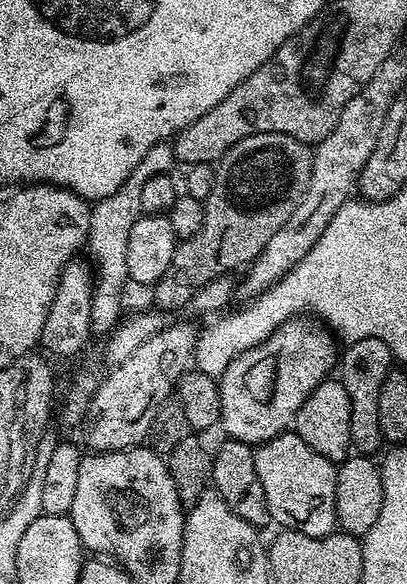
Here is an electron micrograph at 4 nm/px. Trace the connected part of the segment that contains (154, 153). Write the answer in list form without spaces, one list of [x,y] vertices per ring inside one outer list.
[[[158,142],[148,150],[144,159],[133,169],[132,174],[111,196],[104,197],[93,203],[89,216],[89,236],[87,238],[87,251],[90,250],[95,275],[95,287],[92,298],[92,316],[90,317],[90,333],[109,335],[118,326],[124,312],[122,302],[126,286],[129,285],[128,272],[128,239],[136,220],[142,217],[140,208],[141,191],[147,180],[160,174],[173,171],[176,166],[174,148],[171,143]]]

